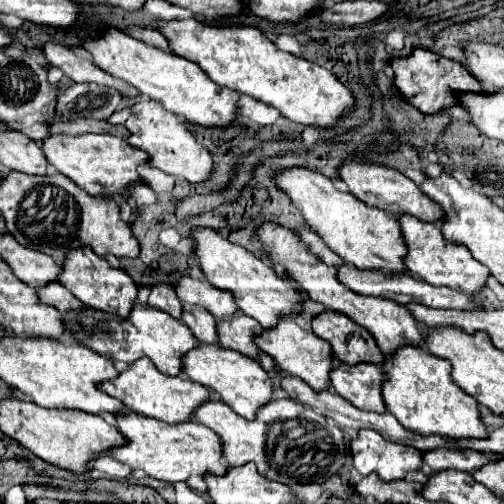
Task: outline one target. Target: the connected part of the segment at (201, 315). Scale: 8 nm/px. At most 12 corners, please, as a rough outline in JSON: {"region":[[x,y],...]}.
{"region":[[186,303],[180,321],[200,343],[216,343],[214,317]]}

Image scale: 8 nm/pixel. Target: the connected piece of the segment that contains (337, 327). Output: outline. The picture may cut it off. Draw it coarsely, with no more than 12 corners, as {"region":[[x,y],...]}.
{"region":[[324,311],[312,321],[334,359],[382,365],[376,339],[346,315]]}

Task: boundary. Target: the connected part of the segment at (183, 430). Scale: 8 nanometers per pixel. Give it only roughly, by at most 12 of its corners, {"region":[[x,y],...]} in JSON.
{"region":[[128,411],[124,465],[176,483],[224,475],[220,435]]}

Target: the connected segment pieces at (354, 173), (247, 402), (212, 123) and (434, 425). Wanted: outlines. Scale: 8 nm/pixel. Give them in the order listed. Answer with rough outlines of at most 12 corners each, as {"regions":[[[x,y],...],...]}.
{"regions":[[[346,163],[340,177],[366,205],[428,223],[444,211],[414,181]],[[198,345],[184,375],[246,419],[272,399],[260,363]],[[118,29],[84,49],[186,123],[226,129],[240,95]],[[402,347],[384,363],[388,413],[418,435],[486,439],[448,361]]]}

